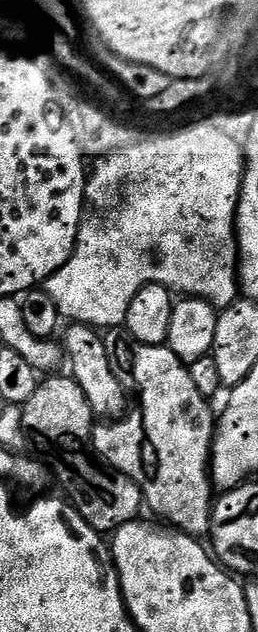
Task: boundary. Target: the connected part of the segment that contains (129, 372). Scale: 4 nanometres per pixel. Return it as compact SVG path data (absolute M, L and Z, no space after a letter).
M121 327L108 330L104 339L111 367L135 404L128 410L127 420L121 423L126 425L111 430L109 437L94 436L93 448L96 449L98 458L130 477L141 488L148 512L150 509L151 512L158 513L165 520L162 522L188 533L190 537L204 538L204 533L206 536L213 528L215 501L215 486L211 480L215 436L215 413L213 417L213 409L209 406L212 404L203 395L199 395L189 374L189 365L165 345L139 343L139 339L135 339Z

